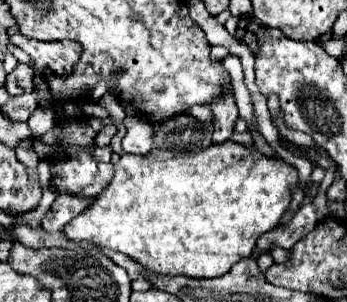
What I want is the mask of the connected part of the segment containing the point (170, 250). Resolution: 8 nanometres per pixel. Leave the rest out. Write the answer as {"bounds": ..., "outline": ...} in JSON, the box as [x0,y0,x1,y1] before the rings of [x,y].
{"bounds":[65,140,299,278],"outline":[[[227,140],[227,144],[211,144],[209,148],[203,148],[203,150],[191,152],[191,154],[180,154],[170,160],[149,160],[149,158],[145,158],[147,156],[135,156],[135,154],[125,154],[125,152],[121,152],[119,156],[121,156],[121,160],[115,164],[115,178],[111,180],[111,184],[97,196],[97,200],[85,212],[81,212],[75,220],[71,220],[65,226],[65,236],[69,240],[75,240],[75,242],[77,240],[87,240],[87,242],[93,242],[93,244],[97,244],[101,248],[123,252],[129,258],[141,262],[149,272],[157,272],[157,274],[169,274],[169,276],[183,274],[183,276],[191,276],[191,278],[217,278],[217,276],[223,276],[233,264],[237,264],[239,260],[253,254],[255,242],[263,232],[267,232],[269,228],[275,228],[279,224],[281,216],[285,214],[285,210],[291,204],[293,188],[299,186],[299,174],[297,174],[295,166],[287,164],[279,156],[265,156],[257,148],[247,148],[247,146],[237,144],[233,140]]]}

